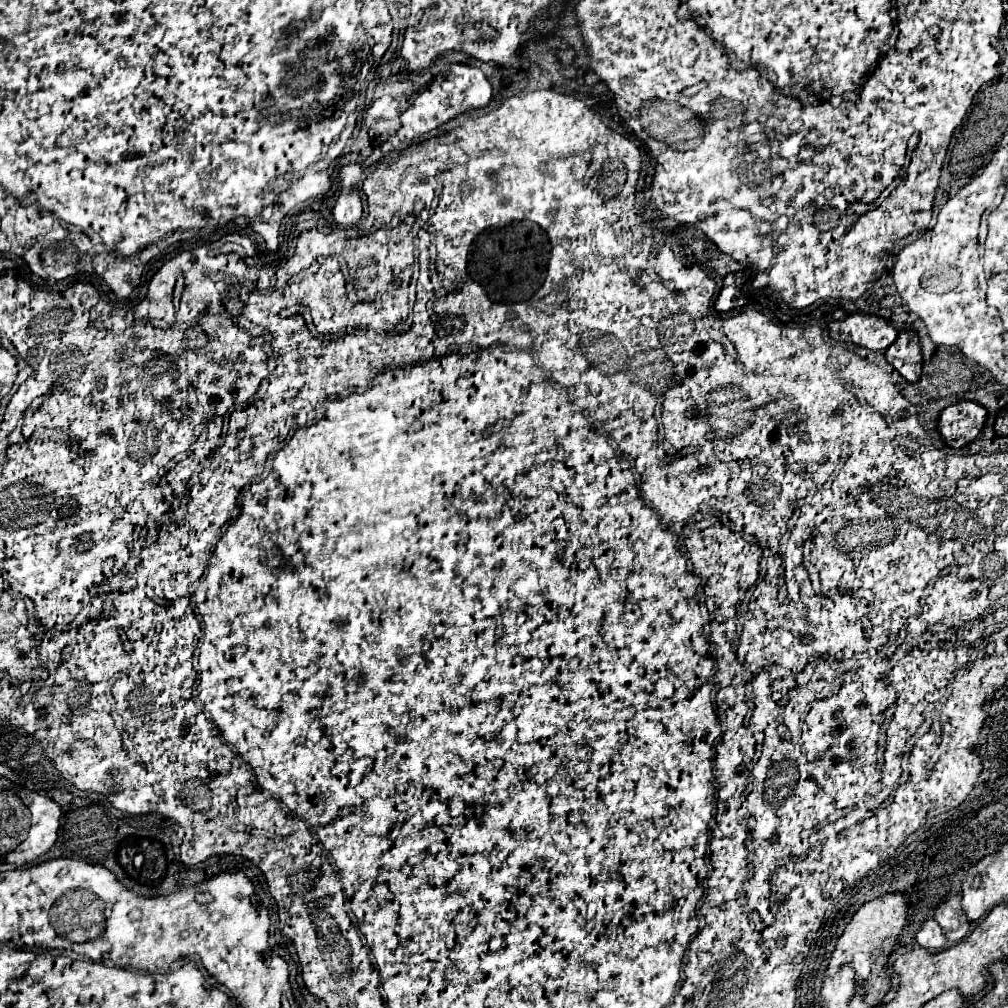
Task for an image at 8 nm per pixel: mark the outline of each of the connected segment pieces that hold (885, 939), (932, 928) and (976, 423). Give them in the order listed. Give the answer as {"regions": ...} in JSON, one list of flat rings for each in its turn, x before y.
{"regions":[[[897,892,885,894,871,902,865,902,853,914,851,922,837,940,825,978,831,978,831,974,837,974,845,964,851,964,851,968,855,968,857,974,857,992,863,994,863,1002,871,1006,879,1004,889,990,889,972,885,966,889,962,889,954,895,944,895,938,901,934,901,928,907,924,905,918,907,918,907,898,903,894]],[[927,920,917,932,917,942,927,950,937,952,937,950,943,950,943,946,947,944,947,938,935,920]],[[961,400,941,410,937,420,937,432,951,448,961,448,977,438,985,424,987,410,975,402]]]}

